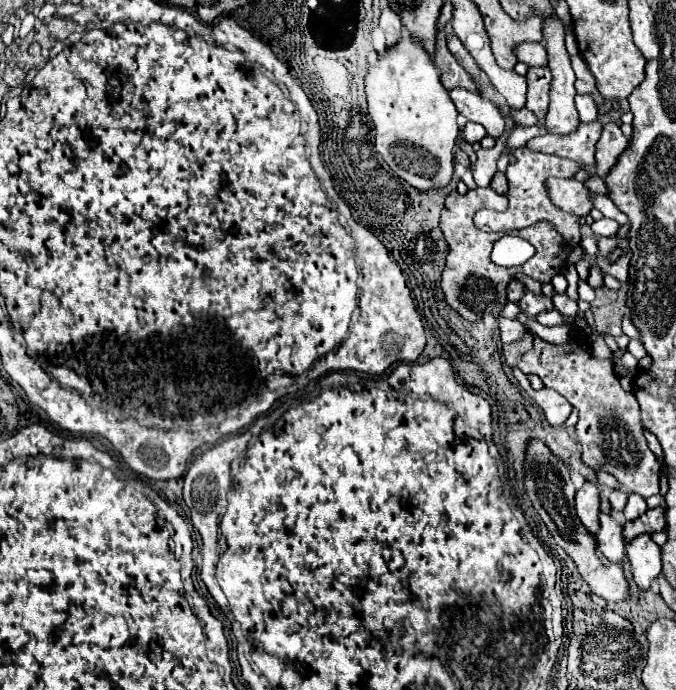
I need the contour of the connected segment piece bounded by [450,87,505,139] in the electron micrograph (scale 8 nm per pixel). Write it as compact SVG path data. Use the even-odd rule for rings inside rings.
M452 89L450 97L458 109L458 113L462 113L468 121L476 121L480 125L486 127L488 135L494 139L498 138L505 128L505 121L501 113L484 97L470 93L468 89Z

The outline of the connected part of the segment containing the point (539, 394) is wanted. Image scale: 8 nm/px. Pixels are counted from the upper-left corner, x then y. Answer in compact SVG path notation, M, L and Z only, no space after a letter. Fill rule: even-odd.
M512 369L512 371L514 371L514 377L518 379L520 387L542 407L550 425L562 425L568 419L568 415L572 411L572 405L558 391L552 391L548 387L536 391L531 387L527 376L520 369Z

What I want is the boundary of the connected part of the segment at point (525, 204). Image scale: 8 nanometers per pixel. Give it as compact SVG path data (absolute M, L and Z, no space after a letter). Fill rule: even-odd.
M522 147L522 149L512 149L508 151L508 155L514 157L514 163L508 165L508 199L510 199L508 209L498 213L489 209L479 210L474 216L474 223L478 229L482 231L514 231L514 229L524 229L528 225L534 225L538 221L550 221L554 223L556 231L566 239L568 245L576 247L580 243L580 225L578 225L578 217L566 211L560 211L550 199L548 199L548 191L546 191L546 179L548 177L564 177L564 179L572 179L582 167L580 163L572 161L572 159L564 159L564 157L556 157L556 155L546 155L546 153L536 153L530 147Z

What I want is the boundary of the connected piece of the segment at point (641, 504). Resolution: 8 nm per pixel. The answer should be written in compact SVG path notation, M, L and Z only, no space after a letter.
M632 493L632 495L628 497L626 507L624 507L624 515L626 515L626 519L628 519L628 521L632 521L632 519L640 517L646 509L648 509L646 499L644 499L644 497L640 497L640 495L636 495L636 493Z

